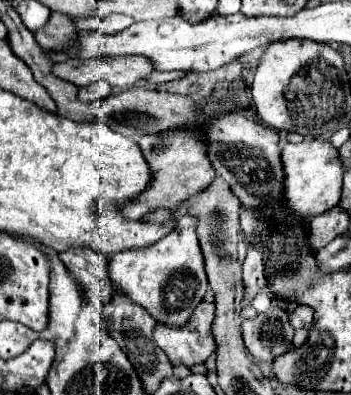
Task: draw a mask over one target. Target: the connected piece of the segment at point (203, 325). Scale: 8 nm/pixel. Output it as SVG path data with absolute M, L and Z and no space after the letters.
M200 302L184 328L164 328L164 324L156 324L154 340L166 352L172 366L192 368L194 364L204 364L216 350L210 330L212 316L214 304Z

